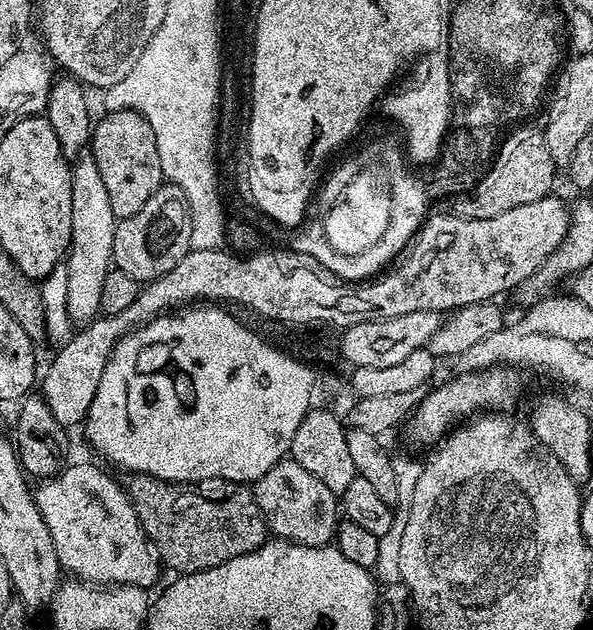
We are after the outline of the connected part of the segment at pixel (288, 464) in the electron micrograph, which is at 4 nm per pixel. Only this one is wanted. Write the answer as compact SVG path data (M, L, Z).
M285 456L281 462L274 464L266 476L262 476L252 486L252 495L256 497L258 508L264 513L264 521L267 522L269 531L277 539L297 542L303 546L326 546L336 537L338 525L338 498L322 484L315 476L310 476L302 464L298 464L291 456Z

